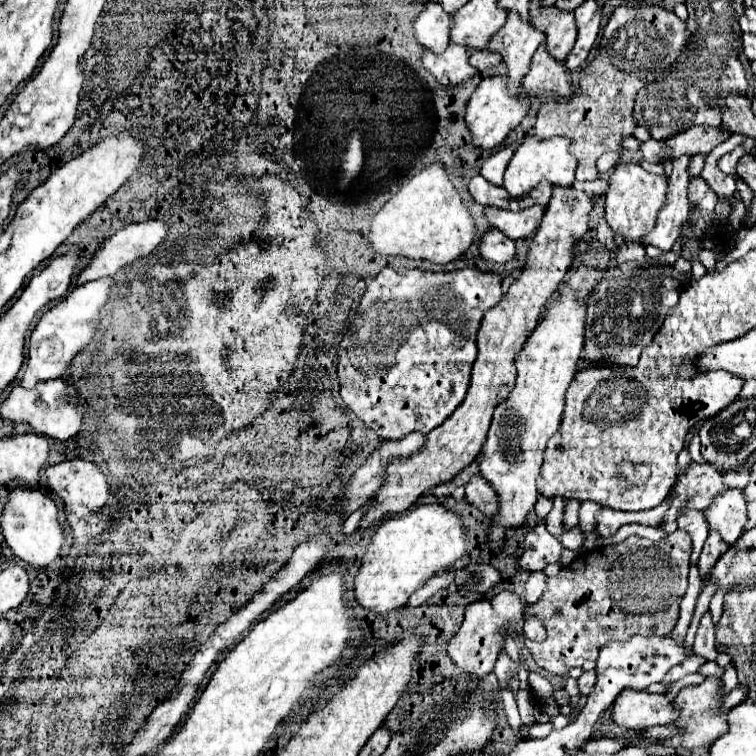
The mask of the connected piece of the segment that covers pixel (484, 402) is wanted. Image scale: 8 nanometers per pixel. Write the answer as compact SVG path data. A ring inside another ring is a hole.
M553 188L551 202L545 210L541 228L537 236L531 240L531 248L527 254L527 266L523 268L521 276L513 280L503 300L485 314L483 324L477 334L477 360L473 364L471 386L463 404L435 430L425 436L425 444L407 458L393 458L385 468L385 482L381 490L377 490L367 506L369 510L359 522L359 528L369 528L381 518L389 518L395 514L403 514L409 510L419 496L427 494L433 486L449 482L455 478L463 468L467 468L479 454L483 442L487 440L487 430L491 426L493 410L501 404L515 384L515 360L519 350L523 348L525 340L537 326L537 318L545 308L545 302L557 292L559 284L563 282L571 258L573 246L583 238L587 232L589 212L593 208L593 200L589 194L573 190L573 188Z

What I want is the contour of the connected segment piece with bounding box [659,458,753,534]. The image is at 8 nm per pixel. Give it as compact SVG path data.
M747 458L743 462L743 466L739 466L739 470L729 470L727 474L723 474L721 470L715 470L715 466L711 466L711 464L697 464L697 462L691 460L689 466L681 472L681 476L677 478L677 482L673 486L671 504L669 504L669 510L665 512L665 516L661 518L659 530L663 530L665 534L673 534L677 530L677 518L679 518L679 514L683 514L685 510L693 510L693 508L705 510L711 504L711 498L723 494L725 490L729 490L729 488L745 488L747 482L749 482L751 466L753 466L753 462Z

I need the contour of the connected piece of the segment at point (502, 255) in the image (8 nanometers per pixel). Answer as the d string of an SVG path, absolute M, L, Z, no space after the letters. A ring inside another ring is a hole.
M491 228L481 236L479 254L489 262L507 262L515 256L515 242L499 230Z

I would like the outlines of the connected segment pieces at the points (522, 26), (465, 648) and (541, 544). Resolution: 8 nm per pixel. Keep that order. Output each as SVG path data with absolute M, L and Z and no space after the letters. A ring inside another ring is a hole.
M511 12L507 14L503 28L491 36L487 50L501 54L507 66L507 90L511 96L519 94L521 78L527 74L527 66L541 44L543 34L539 34L539 30L535 30L529 22L521 22L521 18Z
M503 590L493 598L481 598L473 604L469 604L465 608L465 618L463 624L459 628L459 632L451 638L449 646L447 646L447 654L451 658L451 662L465 674L475 676L475 678L483 678L485 674L489 674L495 666L495 660L499 656L499 650L503 646L503 636L499 636L497 628L505 626L509 628L509 636L515 638L515 634L511 632L515 628L515 624L521 620L521 610L523 610L523 600L521 596L517 596L511 590Z
M535 524L523 540L523 554L517 560L517 570L535 572L543 570L547 564L559 560L563 546L557 542L555 536L547 532L543 524Z

